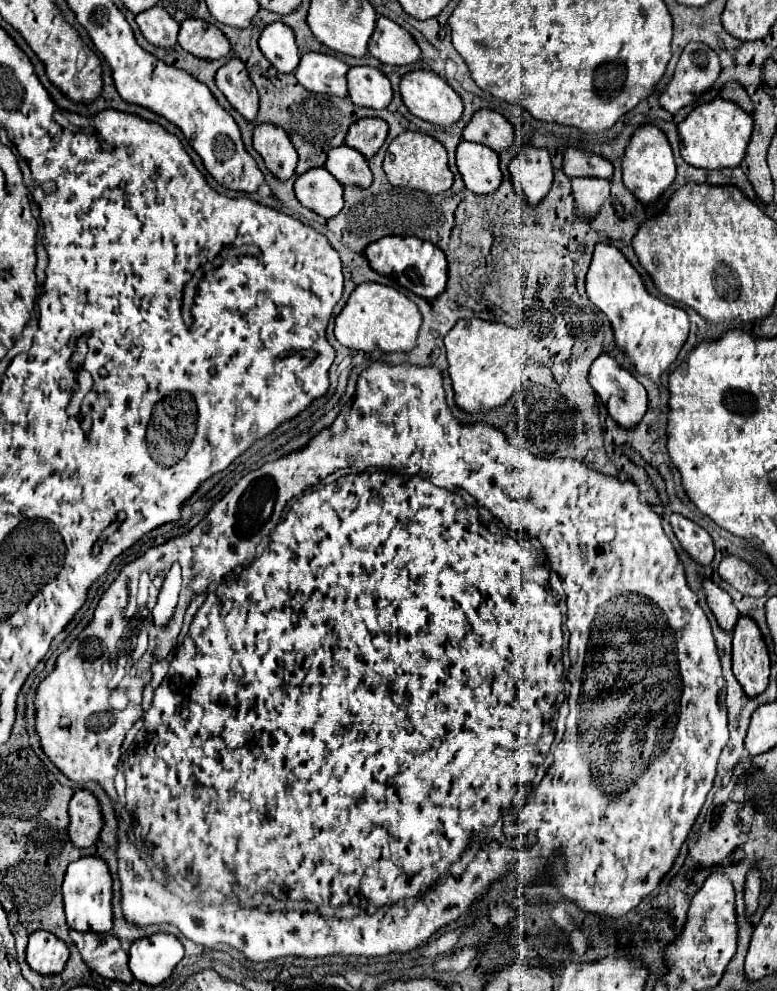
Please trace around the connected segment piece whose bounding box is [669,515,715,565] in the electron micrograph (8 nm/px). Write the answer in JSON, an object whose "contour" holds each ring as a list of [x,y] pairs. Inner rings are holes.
{"contour":[[[671,515],[669,521],[671,521],[675,537],[679,539],[681,547],[689,553],[689,557],[699,565],[709,565],[715,555],[709,533],[683,515]]]}

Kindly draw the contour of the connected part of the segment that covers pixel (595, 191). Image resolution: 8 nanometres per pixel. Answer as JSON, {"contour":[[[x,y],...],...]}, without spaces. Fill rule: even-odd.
{"contour":[[[575,177],[571,181],[573,187],[573,197],[575,197],[575,207],[581,217],[595,217],[609,197],[609,181],[597,181],[589,177]]]}

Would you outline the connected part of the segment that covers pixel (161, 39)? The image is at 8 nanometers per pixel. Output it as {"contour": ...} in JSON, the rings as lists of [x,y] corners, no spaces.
{"contour":[[[151,7],[143,13],[139,13],[135,17],[143,37],[155,45],[155,47],[163,47],[169,49],[177,43],[177,35],[179,35],[179,25],[177,21],[173,21],[173,17],[169,17],[169,13],[165,13],[165,9]]]}

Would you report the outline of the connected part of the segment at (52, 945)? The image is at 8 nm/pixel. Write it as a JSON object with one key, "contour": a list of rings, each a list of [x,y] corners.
{"contour":[[[37,931],[29,937],[27,945],[27,963],[33,971],[41,975],[57,975],[61,969],[65,969],[65,963],[69,959],[67,945],[53,937],[53,933]]]}

